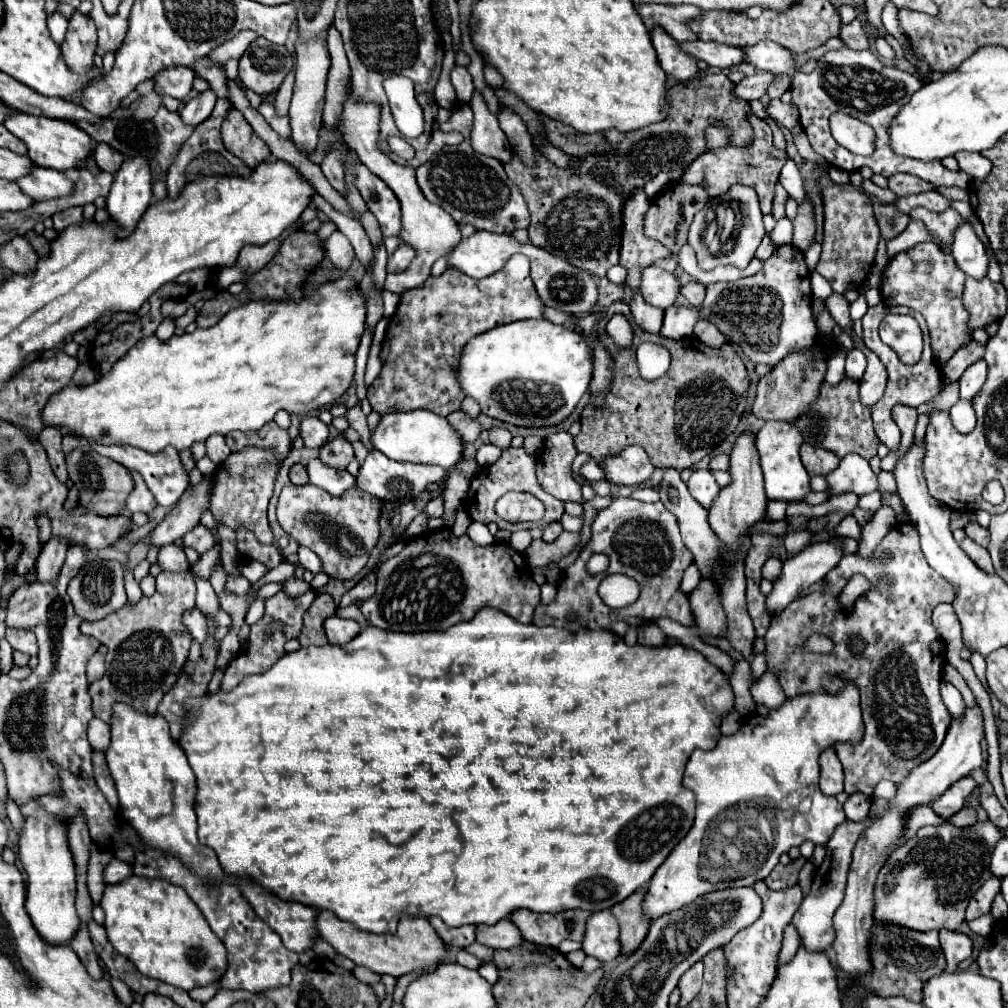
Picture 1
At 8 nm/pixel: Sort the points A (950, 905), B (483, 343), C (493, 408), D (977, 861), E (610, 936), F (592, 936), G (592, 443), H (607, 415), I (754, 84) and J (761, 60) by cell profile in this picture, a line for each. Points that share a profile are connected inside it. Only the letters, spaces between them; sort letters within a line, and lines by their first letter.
A D
B C
E F
G H
I
J

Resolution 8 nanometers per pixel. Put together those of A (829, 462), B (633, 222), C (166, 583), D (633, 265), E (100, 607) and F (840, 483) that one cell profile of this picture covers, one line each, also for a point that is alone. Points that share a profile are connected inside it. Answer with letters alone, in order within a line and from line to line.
A
B D
C
E
F

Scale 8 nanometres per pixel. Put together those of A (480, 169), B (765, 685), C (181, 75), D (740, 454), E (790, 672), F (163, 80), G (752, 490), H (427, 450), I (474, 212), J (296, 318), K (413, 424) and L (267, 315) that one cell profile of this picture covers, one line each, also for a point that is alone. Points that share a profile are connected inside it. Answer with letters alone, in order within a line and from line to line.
A I
B
C F
D G
E
H K
J L

